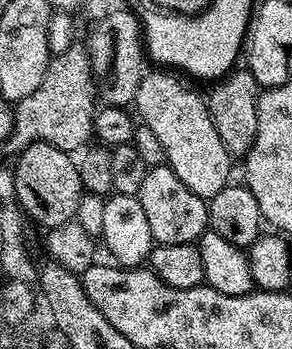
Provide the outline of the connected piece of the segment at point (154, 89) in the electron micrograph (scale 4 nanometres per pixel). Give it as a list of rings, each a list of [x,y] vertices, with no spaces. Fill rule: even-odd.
[[[160,68],[149,69],[144,75],[142,84],[138,84],[134,110],[142,125],[150,128],[150,132],[154,132],[154,136],[158,136],[158,141],[161,142],[164,149],[165,163],[176,173],[178,180],[182,180],[182,184],[186,184],[186,188],[190,188],[190,192],[207,200],[218,192],[222,192],[224,186],[229,185],[231,178],[228,177],[232,174],[234,158],[229,154],[226,144],[222,144],[222,136],[218,136],[218,128],[214,128],[214,120],[208,111],[205,95],[199,94],[194,87],[187,86],[187,84],[192,85],[175,73],[165,72]]]

